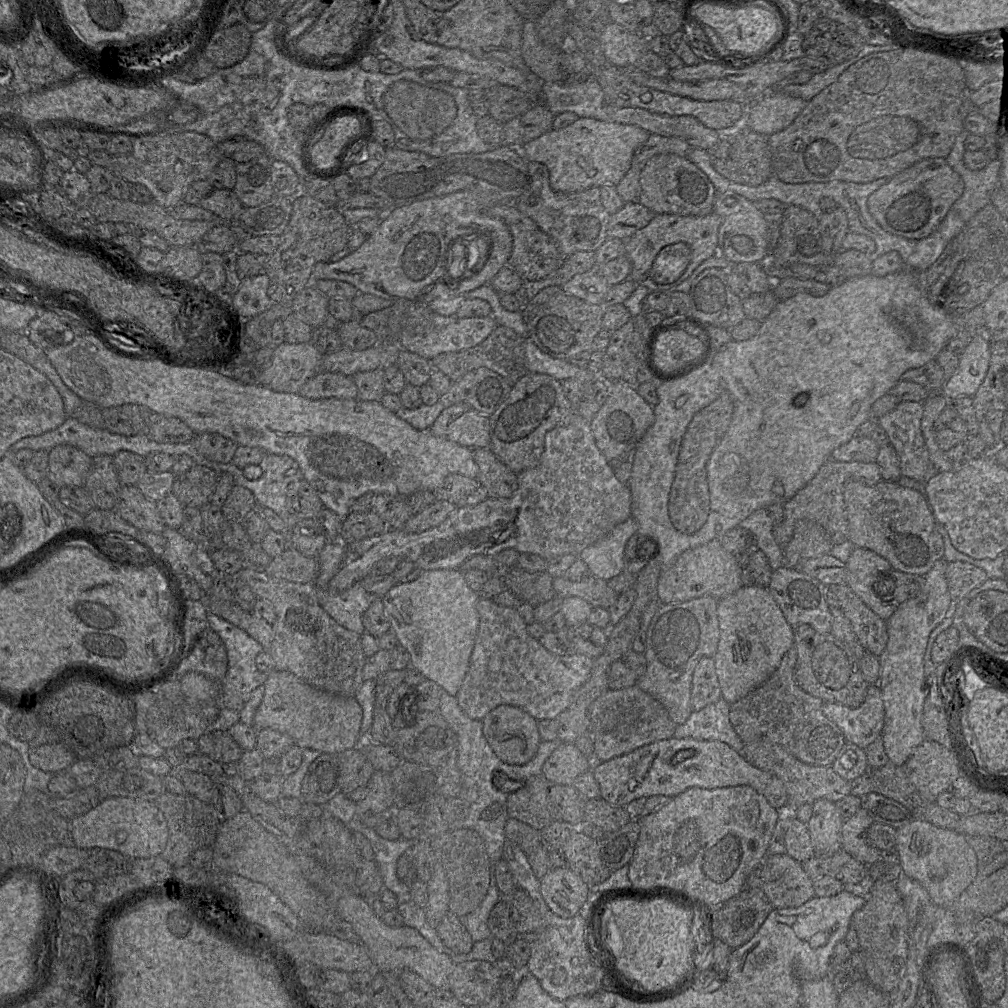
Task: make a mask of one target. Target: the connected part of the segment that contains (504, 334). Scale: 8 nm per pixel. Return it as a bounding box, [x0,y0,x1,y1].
[430,325,527,384]

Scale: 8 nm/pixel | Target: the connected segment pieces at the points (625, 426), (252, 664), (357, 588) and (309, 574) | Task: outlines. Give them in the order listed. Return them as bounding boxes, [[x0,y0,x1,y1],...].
[[590,379,654,484],[208,612,269,711],[316,582,378,635],[264,545,319,583]]

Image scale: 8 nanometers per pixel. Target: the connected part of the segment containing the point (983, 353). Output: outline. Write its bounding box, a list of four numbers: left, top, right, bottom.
[941,333,990,401]

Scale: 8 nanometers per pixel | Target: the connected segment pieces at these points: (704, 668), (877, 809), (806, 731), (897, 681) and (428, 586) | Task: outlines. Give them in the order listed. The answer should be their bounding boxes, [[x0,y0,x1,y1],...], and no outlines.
[[692,657,721,711],[862,791,911,829],[730,644,846,767],[878,559,954,766],[381,569,481,696]]

